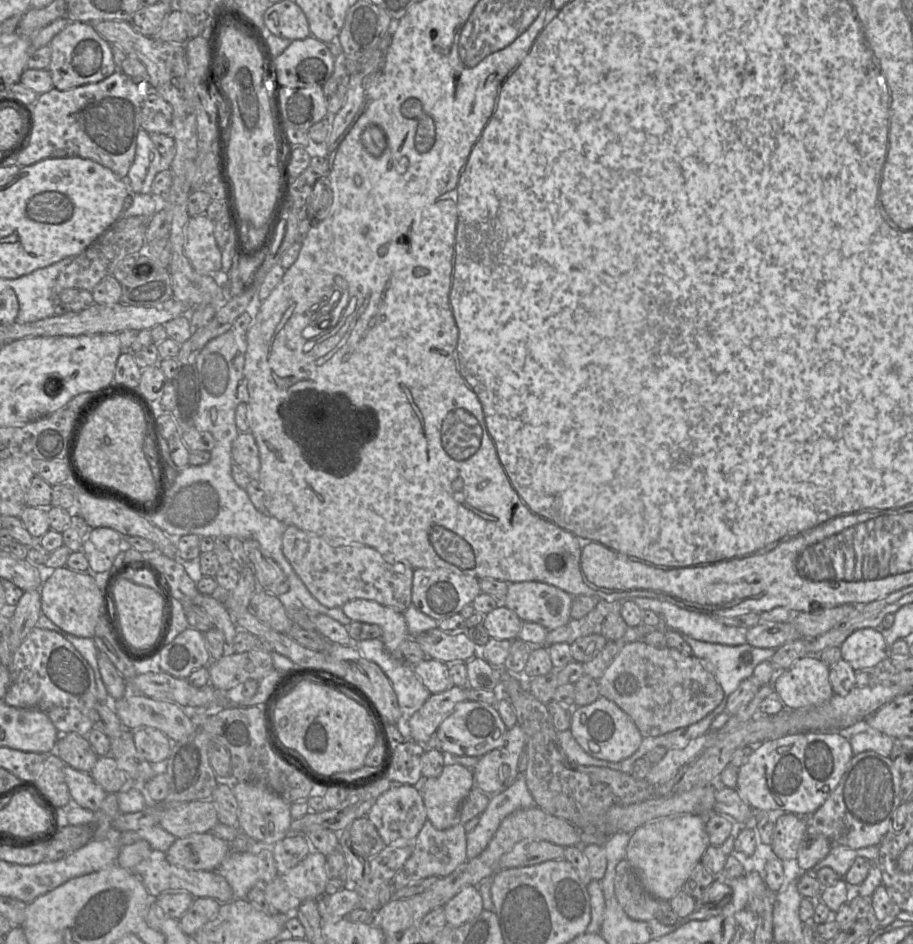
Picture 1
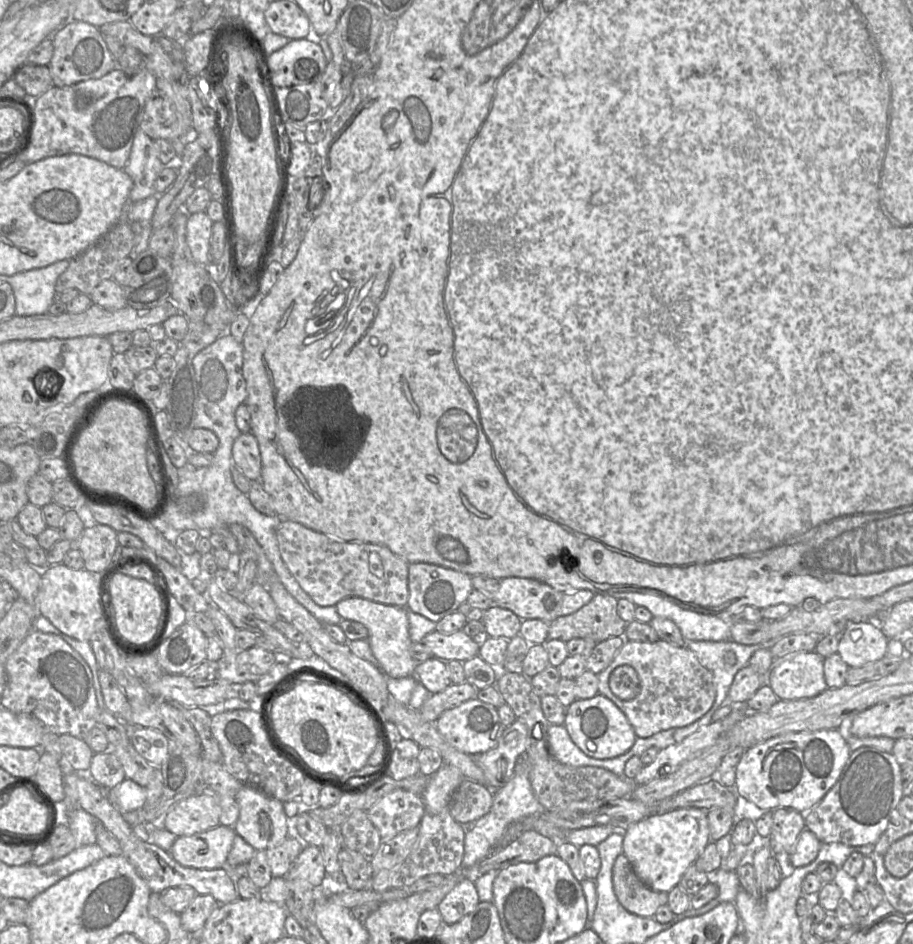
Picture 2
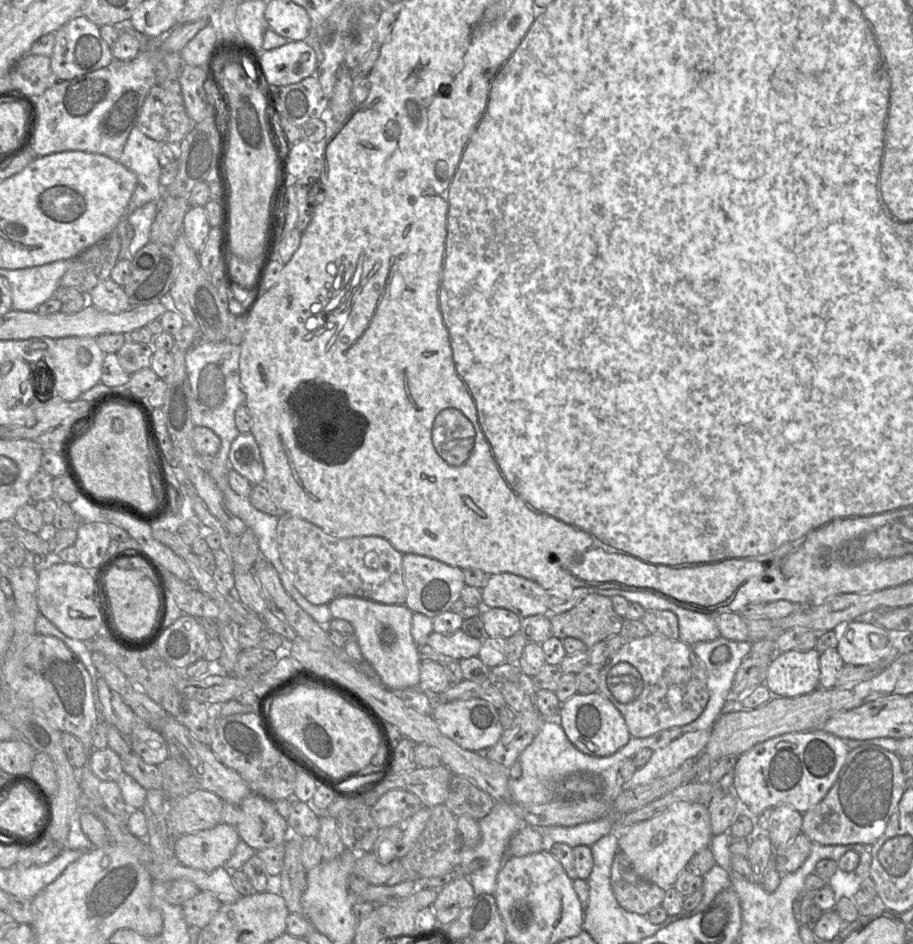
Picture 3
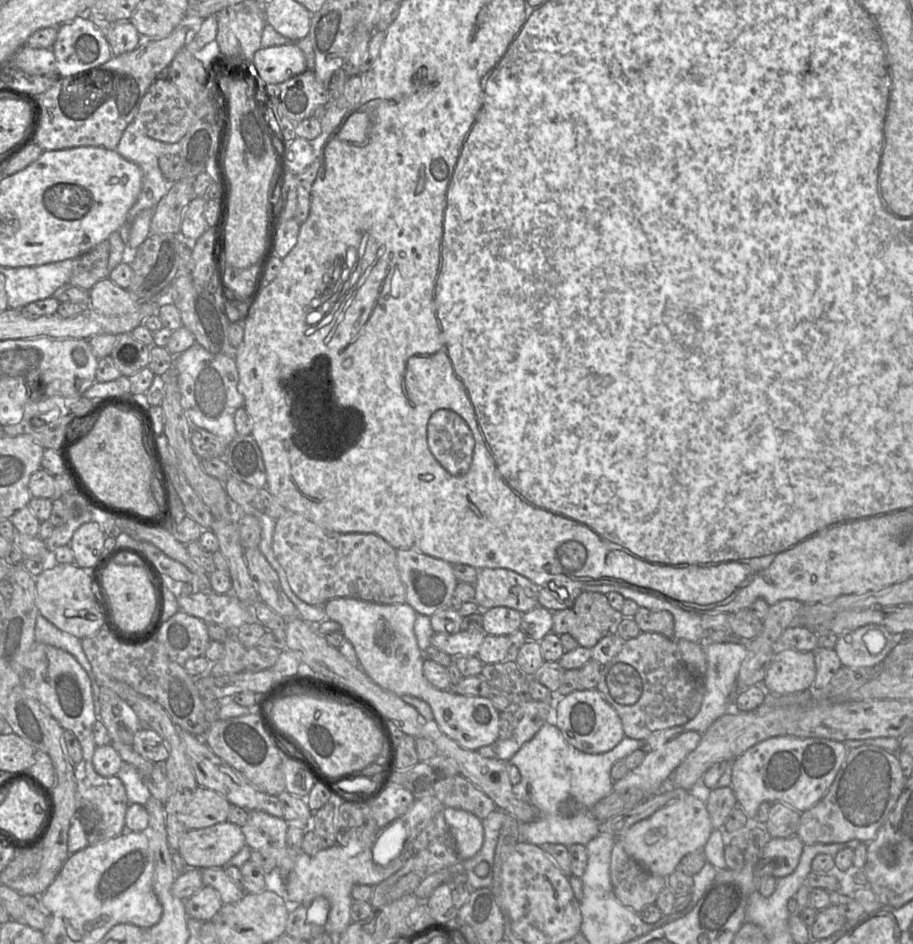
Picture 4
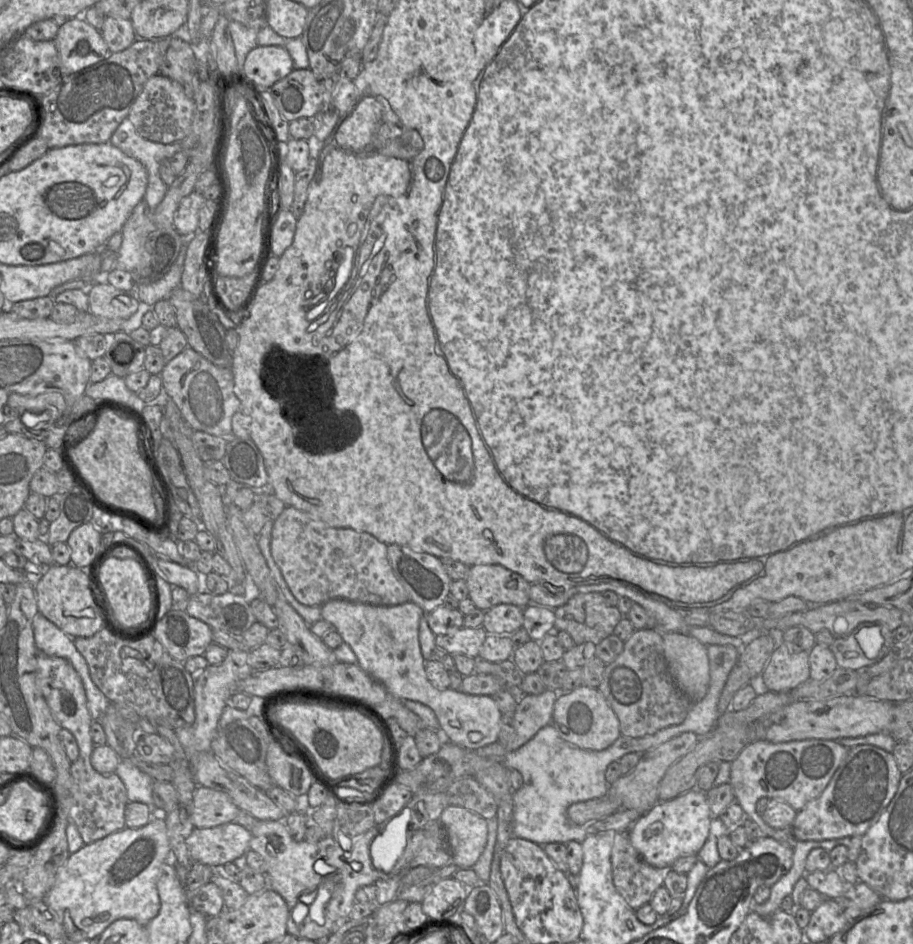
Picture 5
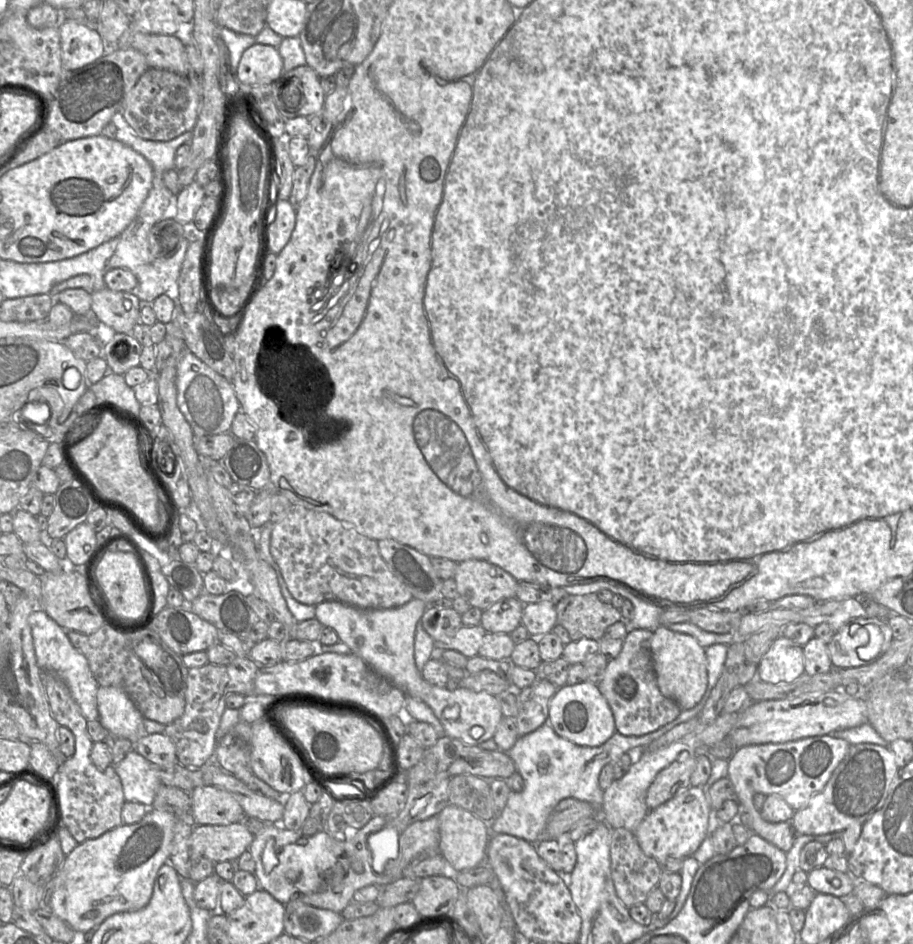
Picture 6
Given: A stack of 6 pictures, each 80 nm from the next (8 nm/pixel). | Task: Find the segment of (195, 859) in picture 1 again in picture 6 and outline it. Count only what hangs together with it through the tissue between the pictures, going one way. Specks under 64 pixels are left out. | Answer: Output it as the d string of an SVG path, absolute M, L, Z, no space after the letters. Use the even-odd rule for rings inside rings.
M239 822L228 825L196 825L190 836L191 855L204 856L214 863L237 861L254 839Z

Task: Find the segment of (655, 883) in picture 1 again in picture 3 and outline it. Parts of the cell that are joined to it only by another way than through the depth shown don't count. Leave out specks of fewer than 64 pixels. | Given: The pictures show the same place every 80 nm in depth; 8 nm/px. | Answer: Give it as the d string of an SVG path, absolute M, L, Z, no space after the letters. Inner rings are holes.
M679 802L621 833L619 850L627 856L640 877L667 891L674 887L678 875L686 869L689 860L709 847L712 836L708 807L704 804Z

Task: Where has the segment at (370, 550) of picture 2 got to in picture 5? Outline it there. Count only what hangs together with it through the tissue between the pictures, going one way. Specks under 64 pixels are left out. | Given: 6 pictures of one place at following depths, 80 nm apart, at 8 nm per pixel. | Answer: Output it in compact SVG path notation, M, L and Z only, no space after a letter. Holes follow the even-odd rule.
M286 506L274 521L271 554L294 595L303 605L322 606L332 599L396 606L410 601L394 575L387 546L366 532L335 528L294 507Z

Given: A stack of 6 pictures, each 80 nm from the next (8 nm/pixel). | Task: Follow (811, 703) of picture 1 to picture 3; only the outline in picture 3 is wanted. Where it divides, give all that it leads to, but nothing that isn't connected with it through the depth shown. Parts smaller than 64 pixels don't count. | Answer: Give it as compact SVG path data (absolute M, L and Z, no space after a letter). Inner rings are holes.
M790 650L780 652L770 663L764 685L773 697L798 697L816 690L820 680L820 652L811 650Z

